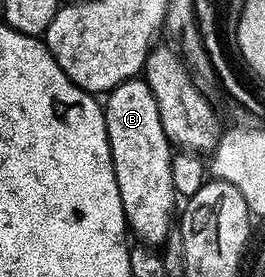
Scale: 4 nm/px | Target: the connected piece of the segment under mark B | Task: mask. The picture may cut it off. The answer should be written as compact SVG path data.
M143 78L128 79L125 83L119 83L113 91L107 92L103 109L104 120L108 126L108 140L112 150L112 164L118 181L118 193L122 197L122 209L127 230L131 234L133 231L140 238L137 240L141 244L159 248L167 240L169 231L173 230L174 216L178 211L178 203L176 207L178 196L174 189L174 177L172 176L174 148L162 129L154 93Z

